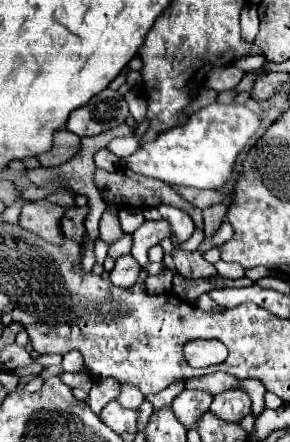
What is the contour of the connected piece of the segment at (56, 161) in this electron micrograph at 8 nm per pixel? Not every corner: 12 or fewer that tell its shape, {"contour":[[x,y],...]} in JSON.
{"contour":[[55,133],[55,147],[39,155],[43,167],[65,163],[79,151],[79,137]]}

